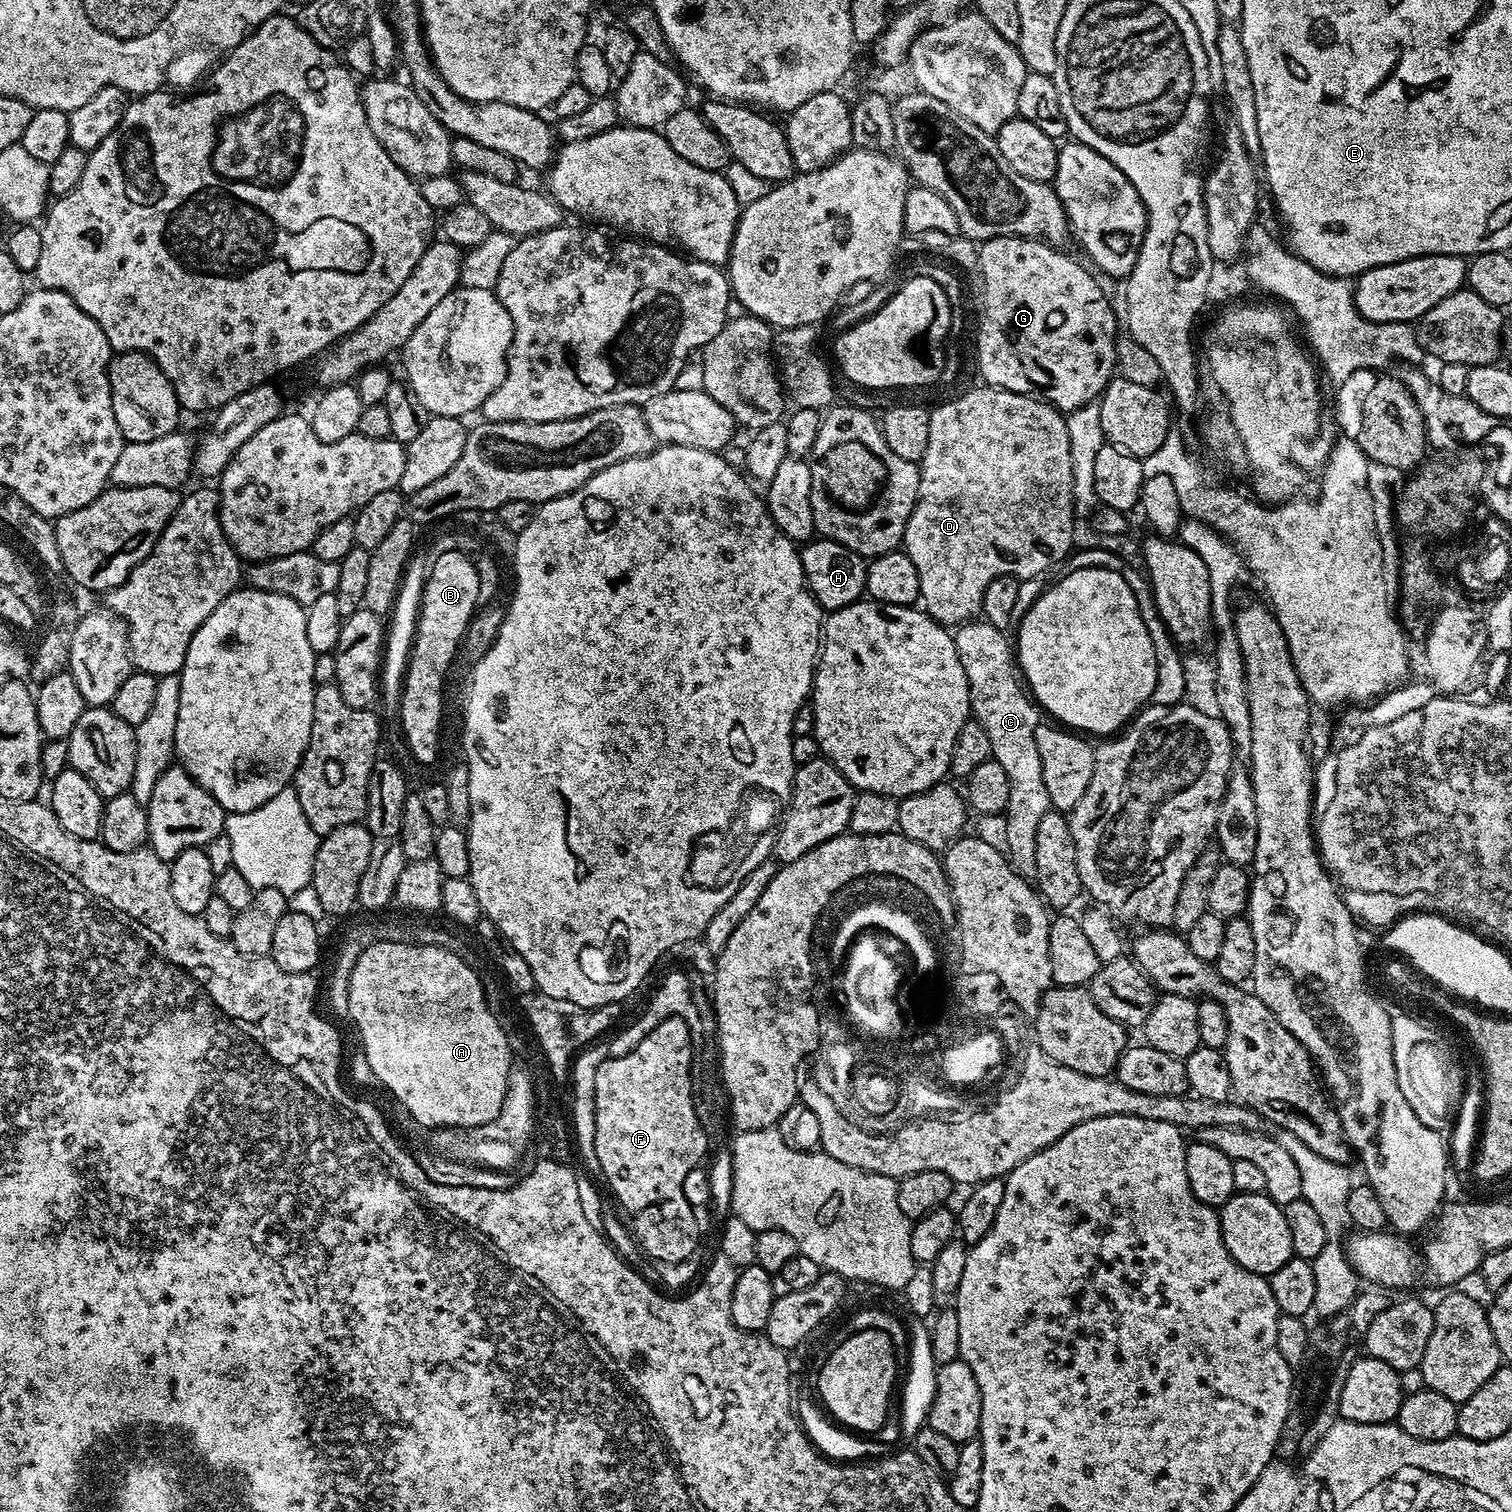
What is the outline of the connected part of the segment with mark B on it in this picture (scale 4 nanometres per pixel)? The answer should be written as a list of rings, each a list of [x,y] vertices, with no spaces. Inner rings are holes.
[[[460,551],[444,553],[434,562],[424,583],[416,635],[403,676],[398,721],[399,727],[404,727],[403,740],[417,765],[428,764],[436,756],[442,731],[436,716],[443,716],[440,713],[440,672],[444,672],[448,656],[454,656],[460,628],[466,628],[478,608],[478,574],[473,561],[471,555]]]

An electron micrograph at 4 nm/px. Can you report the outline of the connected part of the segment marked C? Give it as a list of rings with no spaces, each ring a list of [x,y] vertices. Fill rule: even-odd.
[[[977,618],[955,629],[954,639],[970,694],[971,715],[990,738],[992,759],[1006,770],[1010,781],[1010,798],[1002,815],[1006,818],[1006,853],[1008,862],[1019,876],[1035,877],[1034,853],[1038,851],[1036,835],[1042,818],[1052,808],[1046,782],[1042,782],[1042,758],[1038,754],[1036,727],[1042,723],[1042,712],[1029,689],[1022,683],[1022,673],[1014,655],[1014,644],[1001,629]]]

